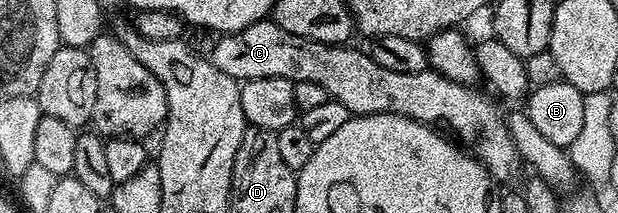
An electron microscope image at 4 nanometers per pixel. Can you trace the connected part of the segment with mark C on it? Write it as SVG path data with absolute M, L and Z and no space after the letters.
M262 21L247 25L247 29L230 31L222 34L221 39L213 47L211 62L214 67L223 69L227 77L238 81L254 79L255 77L283 77L294 83L299 81L315 81L315 85L323 85L330 99L339 101L348 109L350 116L358 115L402 115L407 121L415 120L425 123L431 129L436 129L446 136L452 137L474 159L481 160L494 180L509 179L517 171L519 156L517 146L509 132L506 116L484 95L476 91L476 86L459 81L451 81L432 69L419 73L395 73L395 69L383 69L379 61L375 61L364 50L356 51L353 45L338 45L336 43L320 43L307 37L295 37L295 33L287 33L287 29L279 29L272 21Z

